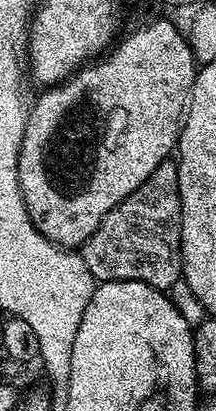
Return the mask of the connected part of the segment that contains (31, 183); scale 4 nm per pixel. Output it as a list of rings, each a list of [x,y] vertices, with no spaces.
[[[154,18],[151,22],[142,22],[131,34],[124,34],[97,60],[75,70],[70,77],[63,82],[59,82],[57,86],[43,89],[41,91],[42,95],[35,102],[32,102],[26,116],[26,127],[18,153],[20,192],[24,200],[24,208],[32,220],[32,224],[47,240],[53,242],[56,246],[81,248],[88,240],[88,236],[92,236],[92,232],[96,232],[96,228],[102,223],[104,216],[108,216],[108,212],[112,212],[112,208],[116,208],[130,193],[136,192],[140,184],[152,175],[152,170],[175,153],[178,145],[178,131],[184,117],[186,103],[190,97],[190,89],[194,87],[196,73],[194,54],[190,51],[187,35],[183,31],[181,34],[166,18]]]

